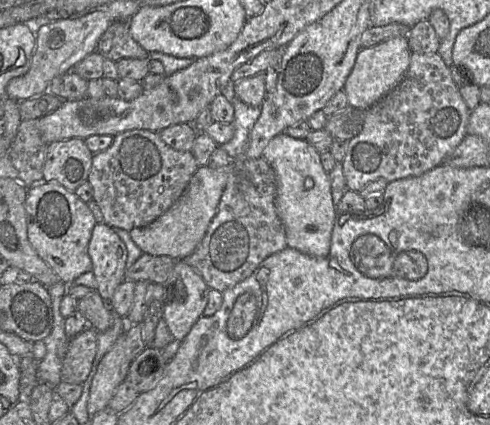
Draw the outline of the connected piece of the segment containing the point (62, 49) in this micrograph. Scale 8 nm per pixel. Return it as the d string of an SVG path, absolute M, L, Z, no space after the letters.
M104 8L94 9L83 15L44 19L35 26L36 47L32 62L26 74L12 79L7 87L7 95L21 101L48 92L53 78L72 71L77 63L96 51L97 43L112 23Z

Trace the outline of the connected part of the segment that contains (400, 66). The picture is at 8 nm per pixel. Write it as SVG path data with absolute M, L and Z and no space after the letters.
M405 36L390 38L375 46L362 48L343 87L348 98L348 104L355 108L368 109L380 101L405 76L411 54L408 38Z

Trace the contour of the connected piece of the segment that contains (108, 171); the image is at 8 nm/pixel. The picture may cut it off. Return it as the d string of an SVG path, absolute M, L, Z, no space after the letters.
M133 129L113 136L109 148L93 154L88 182L93 188L92 199L103 214L103 223L111 228L130 231L144 227L163 215L183 194L199 165L191 151L178 151L167 145L159 132Z

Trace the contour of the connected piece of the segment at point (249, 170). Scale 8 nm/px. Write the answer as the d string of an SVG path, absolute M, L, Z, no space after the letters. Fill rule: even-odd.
M263 156L233 161L217 213L194 252L182 261L196 270L210 289L221 293L251 276L268 256L288 247L285 229L275 206L275 197L276 174Z

